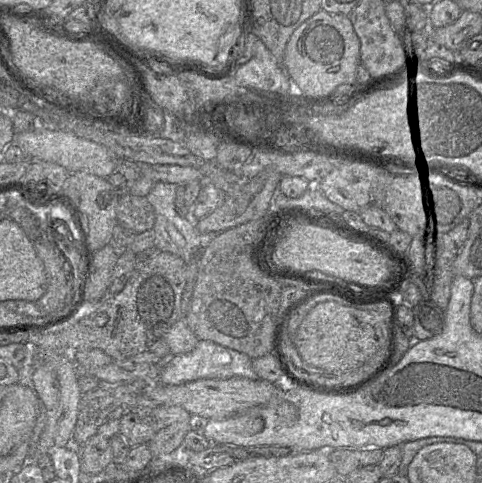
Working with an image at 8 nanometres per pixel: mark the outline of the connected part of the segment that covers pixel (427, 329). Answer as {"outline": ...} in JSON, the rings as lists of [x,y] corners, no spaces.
{"outline":[[[422,300],[411,309],[413,314],[413,335],[412,338],[409,339],[414,339],[415,341],[423,341],[423,340],[434,338],[442,333],[445,324],[444,309],[440,308],[432,300]]]}

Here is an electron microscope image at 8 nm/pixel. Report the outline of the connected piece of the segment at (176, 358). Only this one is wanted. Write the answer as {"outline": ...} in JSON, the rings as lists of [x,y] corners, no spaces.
{"outline":[[[199,340],[195,348],[185,354],[171,355],[161,370],[159,383],[164,385],[181,385],[200,379],[229,379],[243,377],[259,379],[252,368],[252,359],[241,352],[224,347],[208,340]]]}

